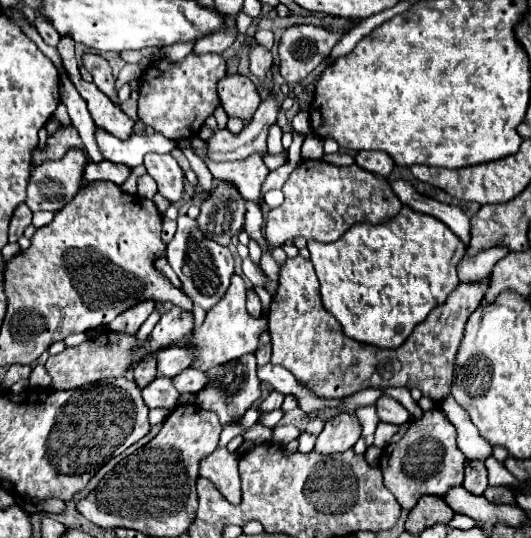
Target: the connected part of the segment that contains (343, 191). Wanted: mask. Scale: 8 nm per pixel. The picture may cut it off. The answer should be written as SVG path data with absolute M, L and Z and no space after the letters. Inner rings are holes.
M306 160L302 162L282 186L284 202L278 208L272 208L266 216L264 238L267 250L262 253L262 270L274 281L278 280L279 265L274 261L271 251L284 246L286 240L304 236L308 240L336 242L352 224L372 222L378 224L390 216L396 216L402 208L402 202L392 192L392 186L380 178L364 172L356 164L352 166L334 166L324 160ZM300 198L300 200L292 200ZM304 230L304 232L302 232Z

